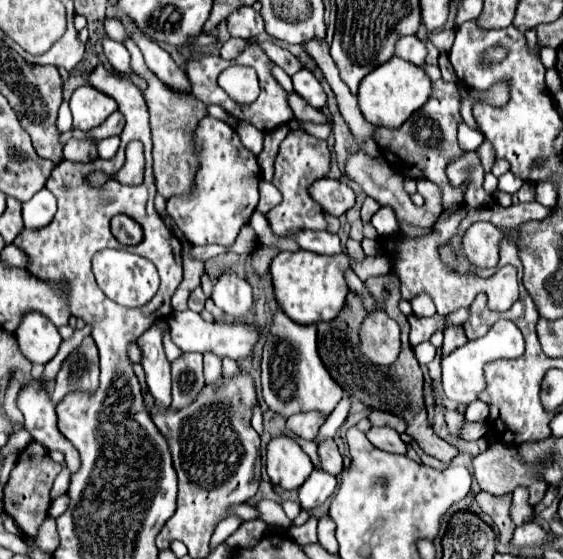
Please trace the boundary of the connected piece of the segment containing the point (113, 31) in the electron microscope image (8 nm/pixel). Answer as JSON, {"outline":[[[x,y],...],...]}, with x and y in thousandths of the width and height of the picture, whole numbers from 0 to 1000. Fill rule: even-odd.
{"outline":[[[190,32],[185,38],[185,54],[190,68],[195,68],[208,75],[218,75],[226,68],[222,54],[218,54],[218,43],[208,36],[208,32]]]}

